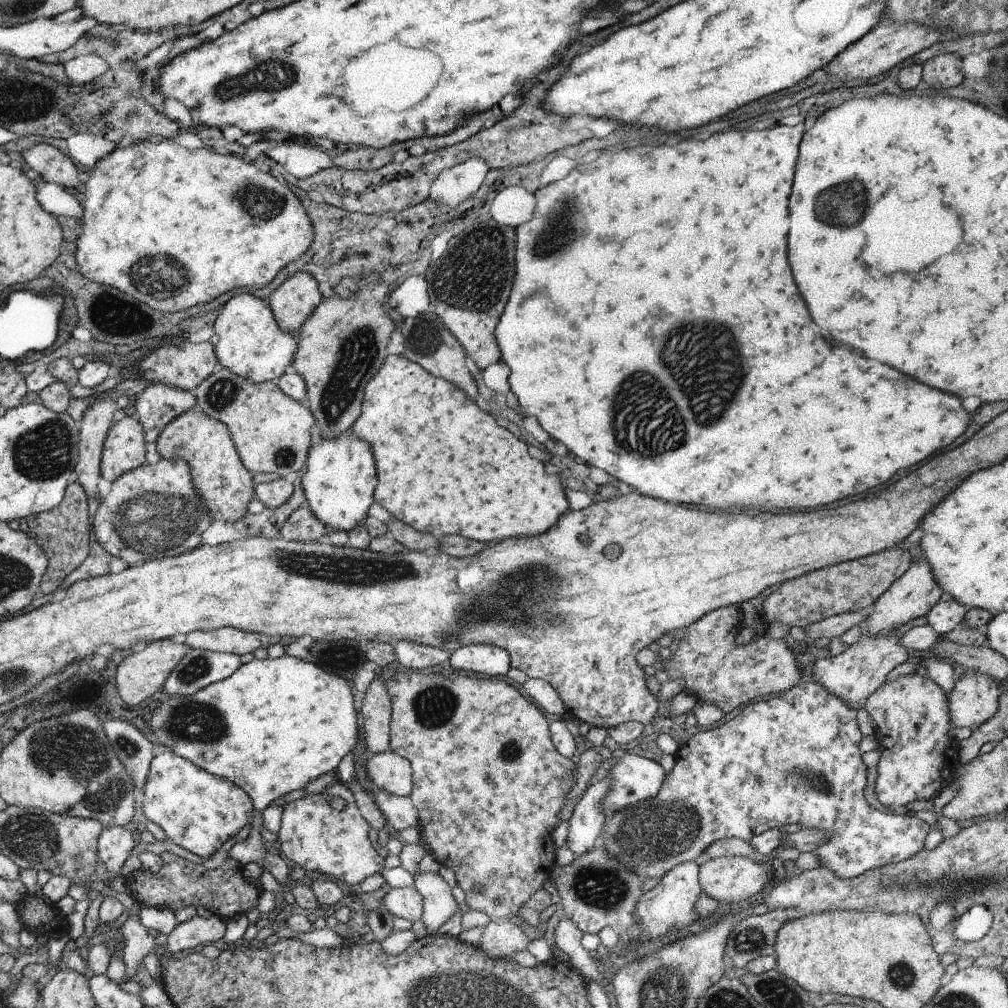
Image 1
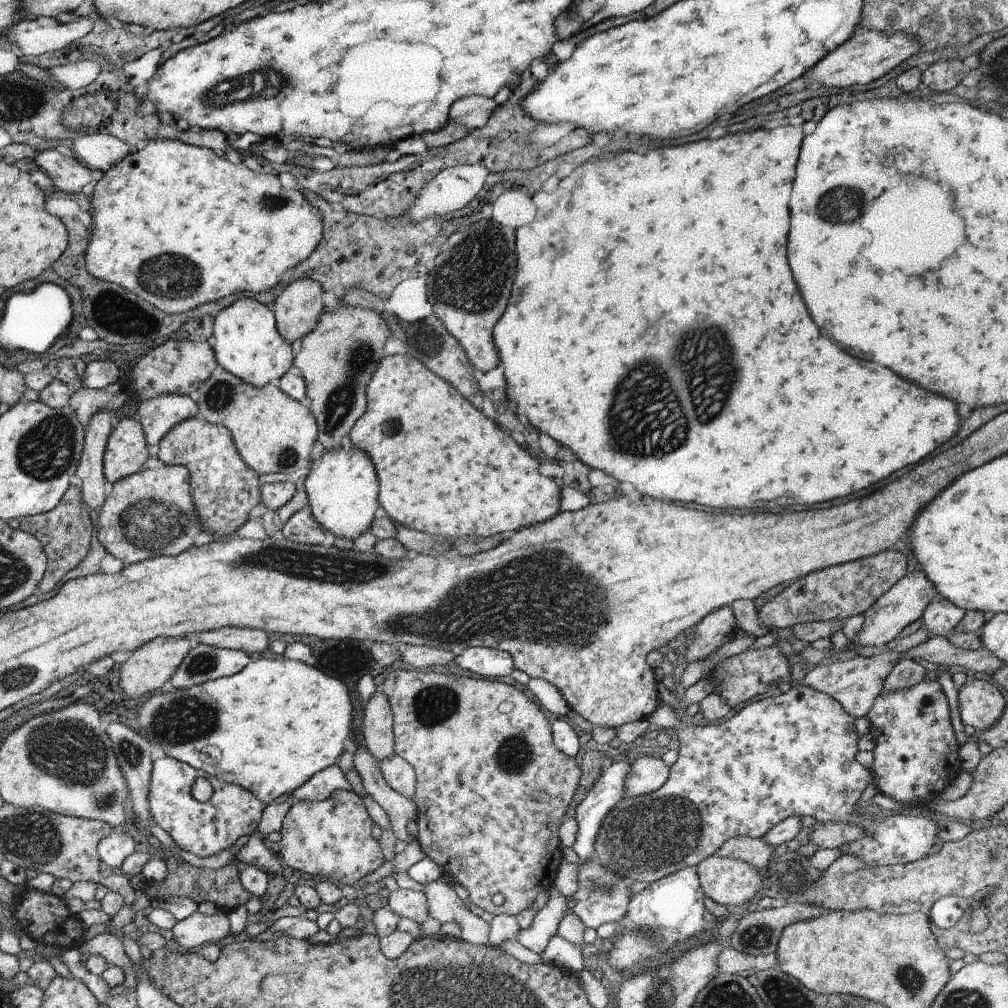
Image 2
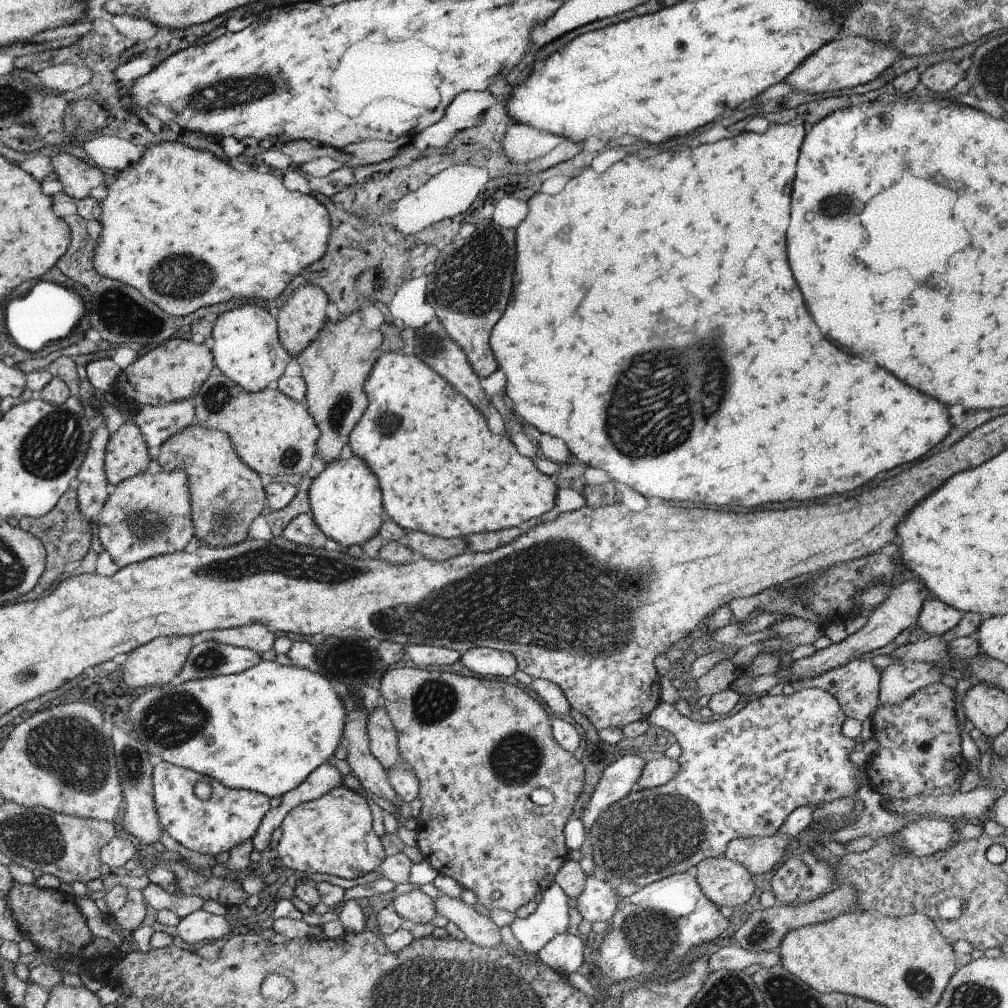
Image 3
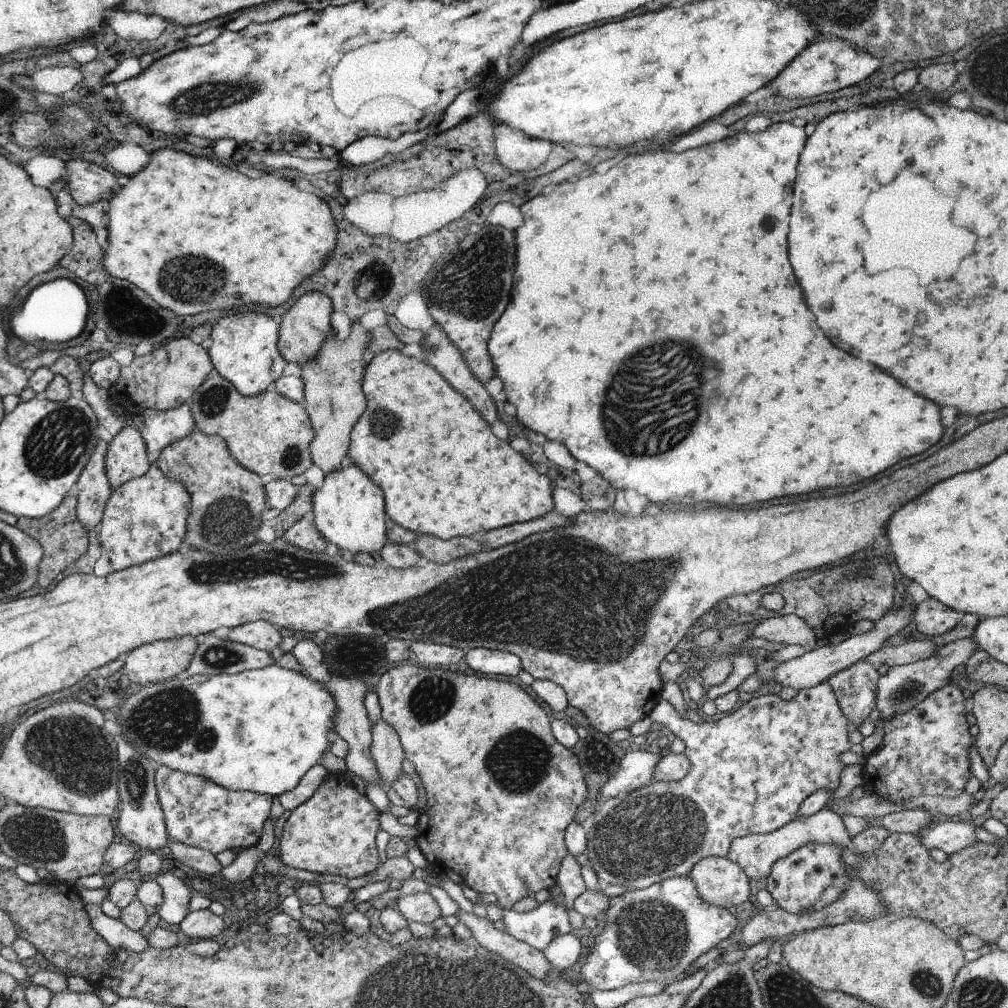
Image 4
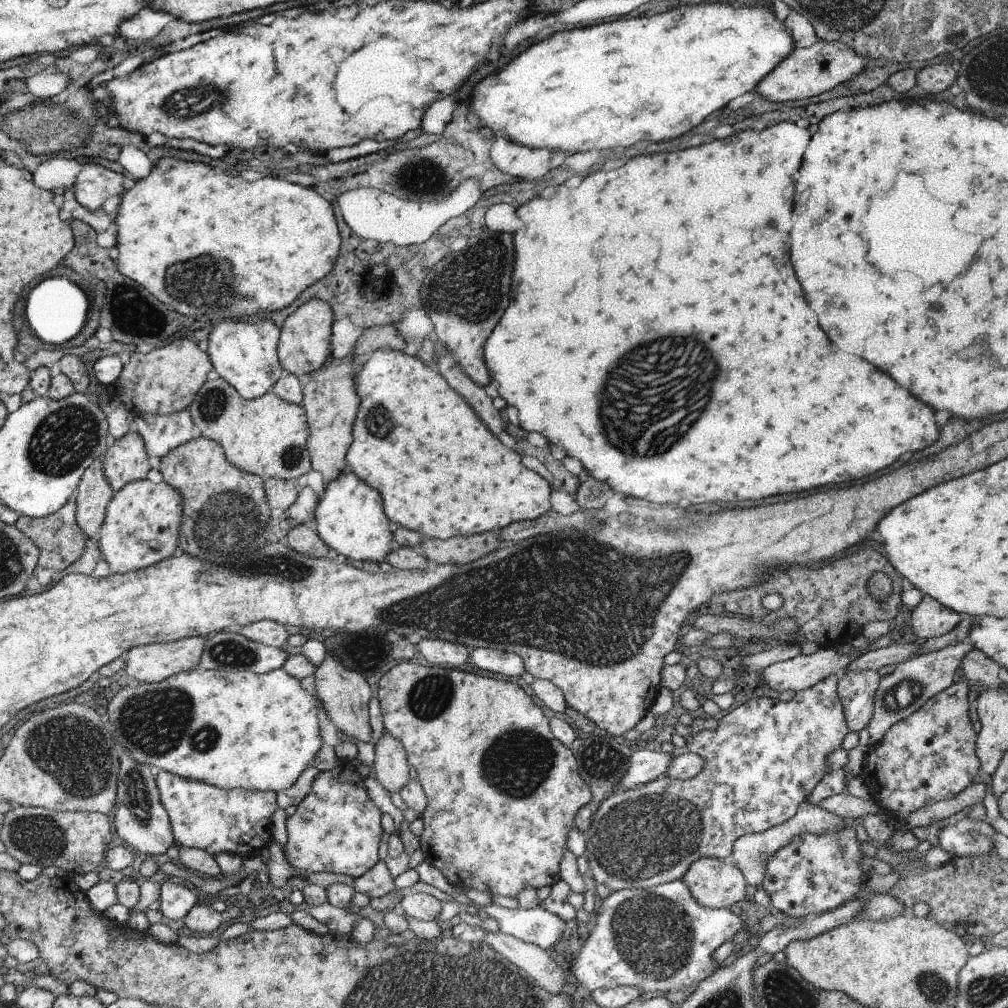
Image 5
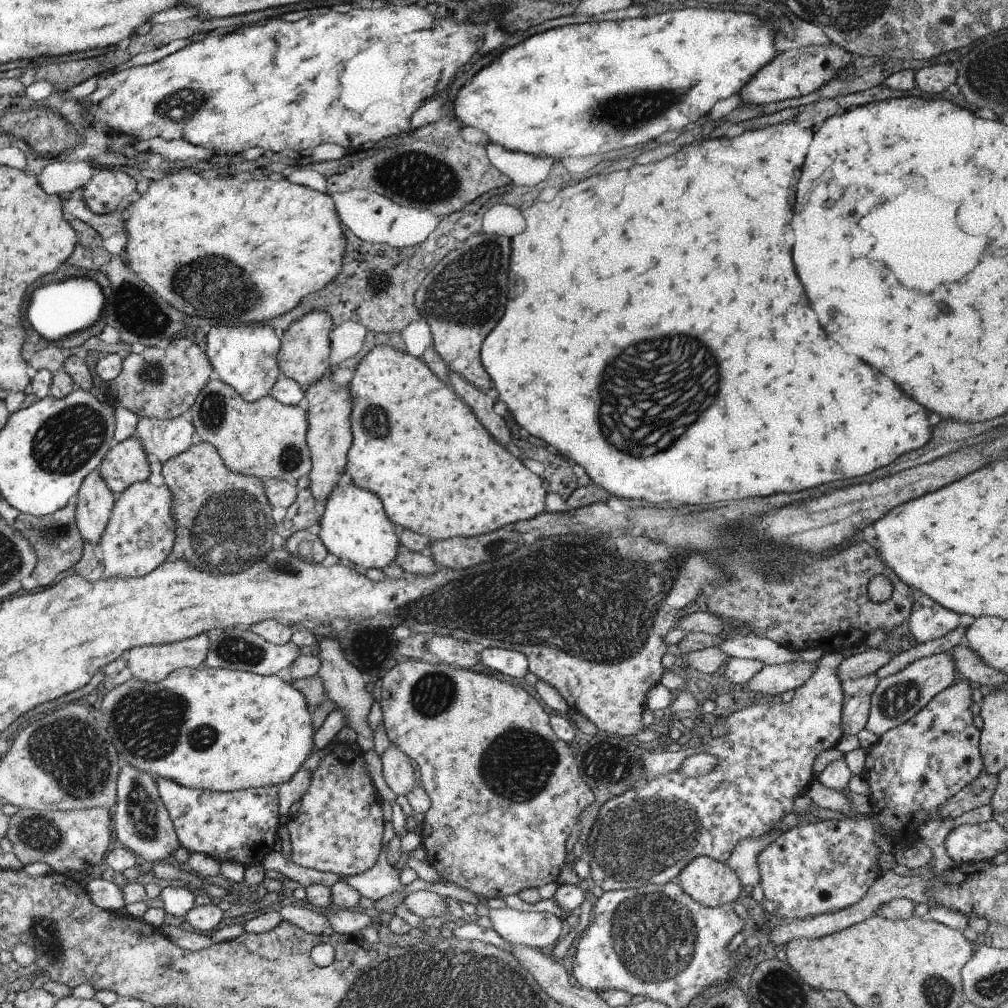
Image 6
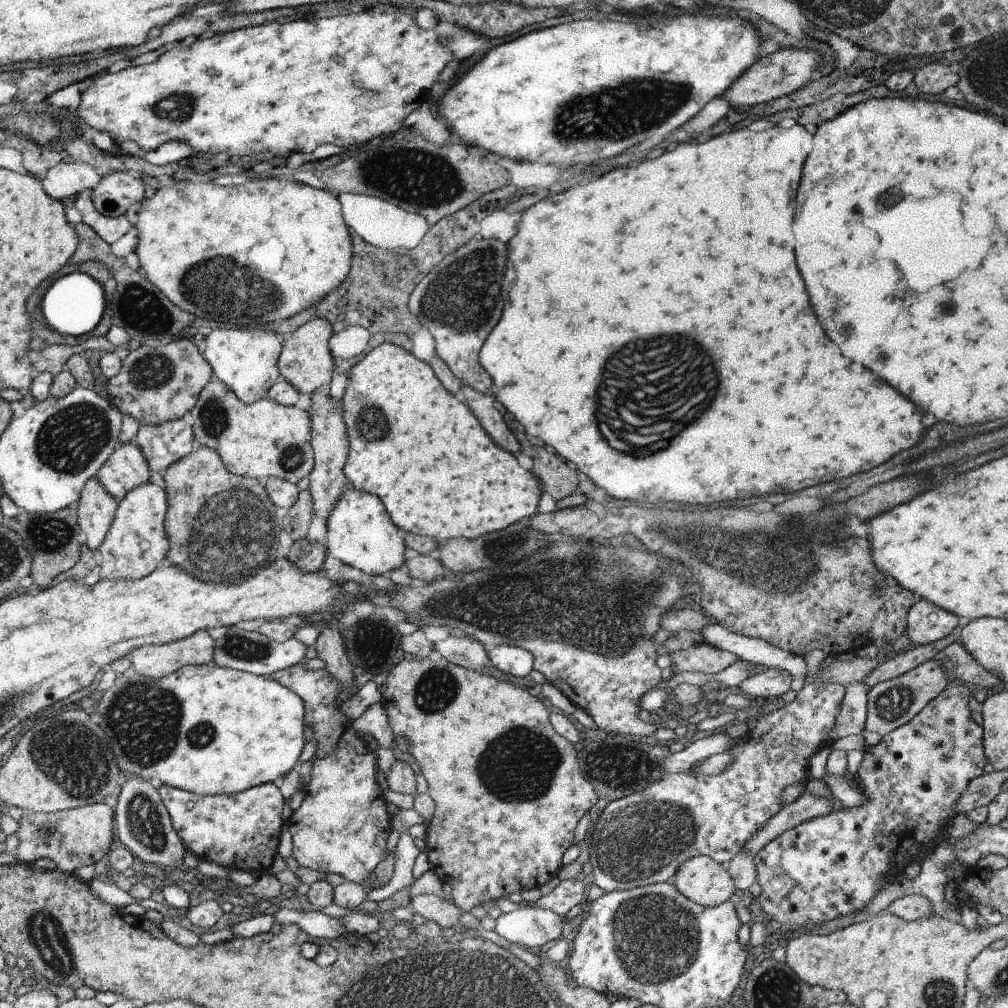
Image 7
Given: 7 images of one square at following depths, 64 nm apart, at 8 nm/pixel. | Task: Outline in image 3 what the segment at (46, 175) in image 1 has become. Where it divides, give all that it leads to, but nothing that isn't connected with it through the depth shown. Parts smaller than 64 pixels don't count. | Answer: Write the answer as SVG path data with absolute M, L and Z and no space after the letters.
M55 154L49 158L49 164L53 168L55 180L61 184L61 192L67 194L71 200L83 200L89 198L87 192L99 184L107 182L107 176L99 170L87 164L77 154Z

